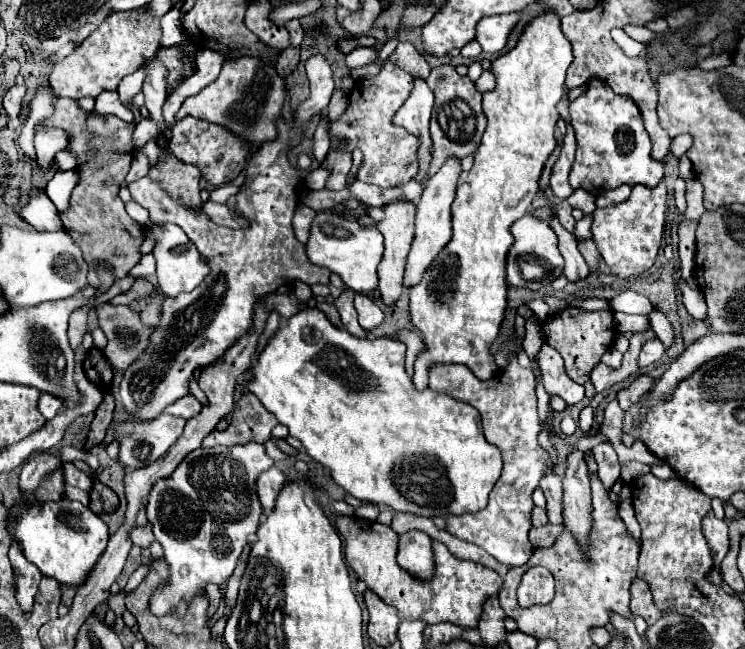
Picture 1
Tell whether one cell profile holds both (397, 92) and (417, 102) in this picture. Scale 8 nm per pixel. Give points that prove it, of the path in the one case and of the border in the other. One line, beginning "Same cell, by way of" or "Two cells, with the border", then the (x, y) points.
Two cells, with the border (414, 78), (413, 89), (409, 94), (409, 98), (399, 108), (393, 120), (397, 126), (402, 126), (419, 139), (419, 171), (416, 180)

